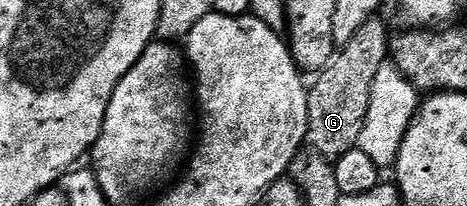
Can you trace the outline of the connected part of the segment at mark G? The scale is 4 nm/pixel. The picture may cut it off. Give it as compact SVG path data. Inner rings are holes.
M382 17L364 21L360 29L352 37L352 41L339 46L330 64L317 76L318 79L308 91L308 129L306 143L309 150L329 161L344 157L344 153L355 150L358 146L360 129L364 129L364 117L368 117L368 101L372 101L372 81L376 81L376 73L380 73L380 65L387 62L390 53L392 31L386 28Z

